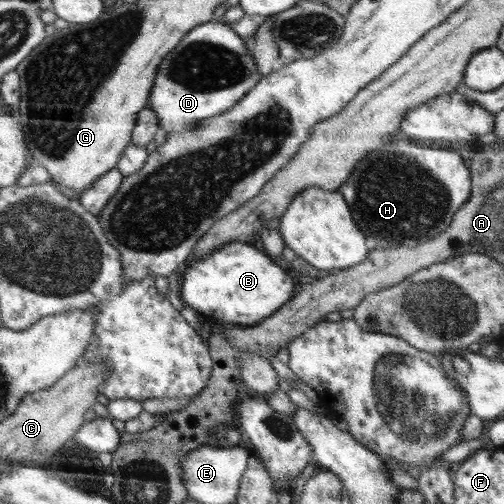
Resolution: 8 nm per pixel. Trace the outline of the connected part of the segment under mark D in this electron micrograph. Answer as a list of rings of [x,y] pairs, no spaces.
[[[212,20],[191,28],[164,56],[155,72],[147,106],[156,113],[160,128],[168,133],[184,132],[196,128],[204,119],[226,112],[262,77],[239,33],[226,22]]]

